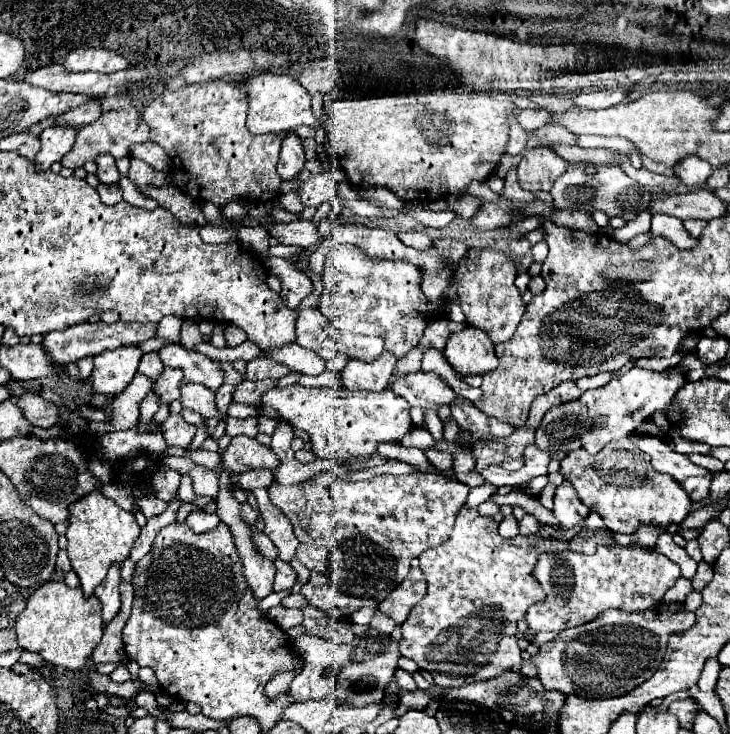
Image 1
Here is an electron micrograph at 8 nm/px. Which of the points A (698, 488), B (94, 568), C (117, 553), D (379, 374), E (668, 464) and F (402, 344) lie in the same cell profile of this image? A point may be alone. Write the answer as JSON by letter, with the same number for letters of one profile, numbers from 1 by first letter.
{"A":1,"B":2,"C":2,"D":3,"E":4,"F":5}

